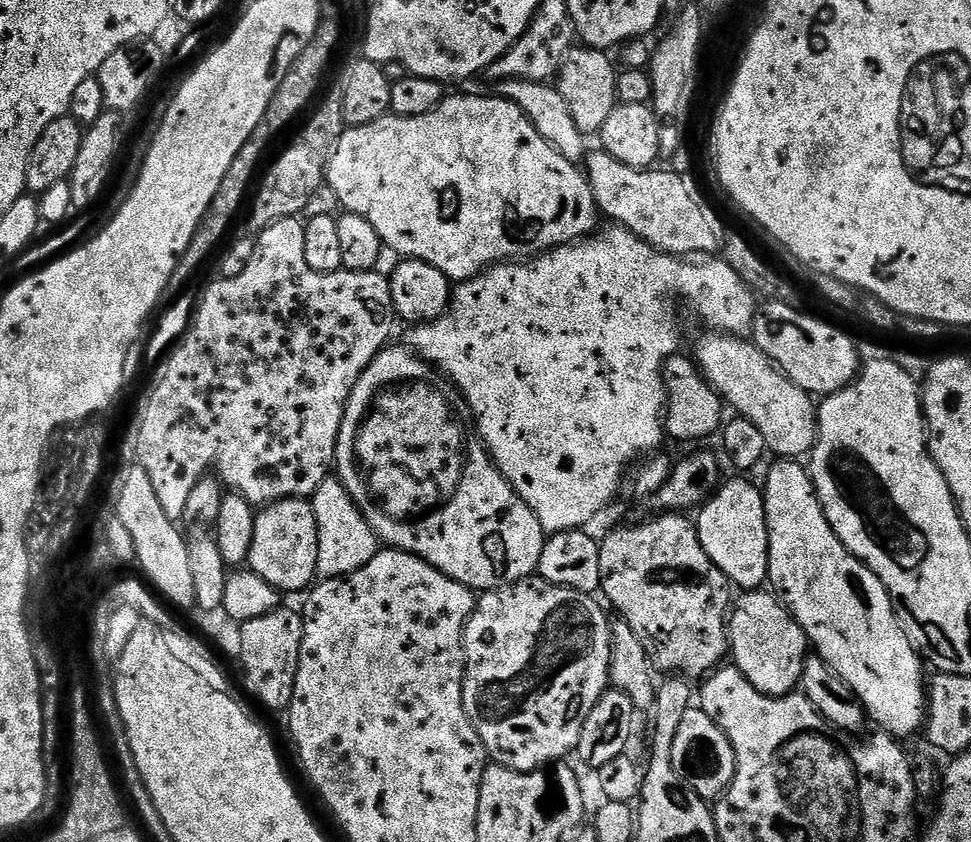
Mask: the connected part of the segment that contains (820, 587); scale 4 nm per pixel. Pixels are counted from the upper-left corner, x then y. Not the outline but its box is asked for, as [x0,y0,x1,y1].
[762,458,928,738]

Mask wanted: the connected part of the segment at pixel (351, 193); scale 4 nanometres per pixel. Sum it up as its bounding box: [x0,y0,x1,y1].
[326,95,598,282]

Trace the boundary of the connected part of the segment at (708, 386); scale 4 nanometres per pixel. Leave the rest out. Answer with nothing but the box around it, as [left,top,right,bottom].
[664,354,726,440]

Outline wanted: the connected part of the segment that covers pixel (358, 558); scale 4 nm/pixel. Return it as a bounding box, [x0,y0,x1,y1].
[310,478,378,580]

